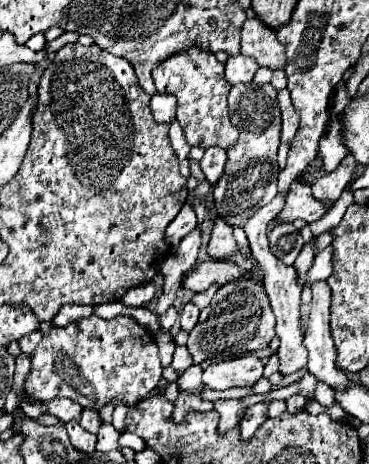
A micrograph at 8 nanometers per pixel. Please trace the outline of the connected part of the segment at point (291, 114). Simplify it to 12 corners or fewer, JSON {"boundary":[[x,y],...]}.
{"boundary":[[288,89],[278,93],[282,143],[298,131],[298,113]]}

